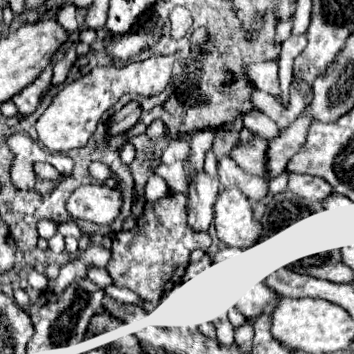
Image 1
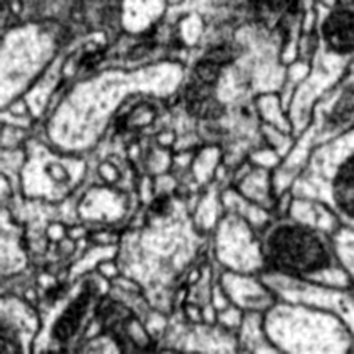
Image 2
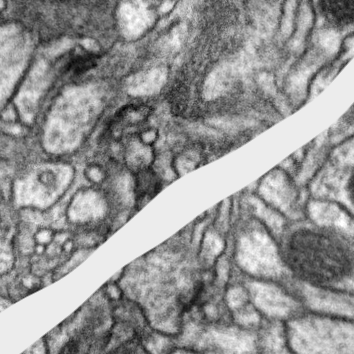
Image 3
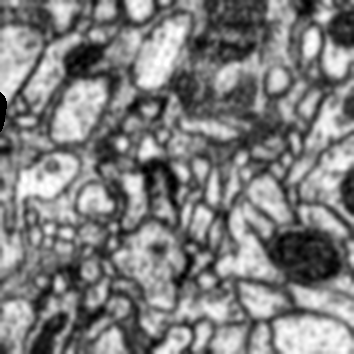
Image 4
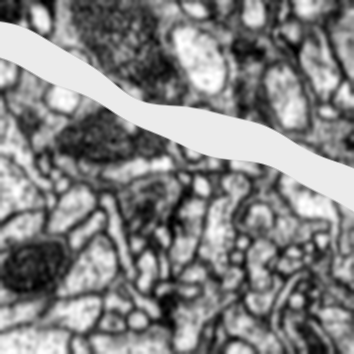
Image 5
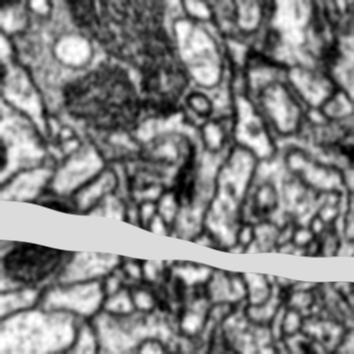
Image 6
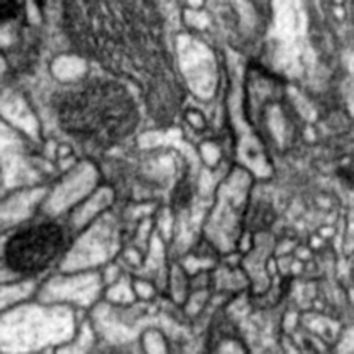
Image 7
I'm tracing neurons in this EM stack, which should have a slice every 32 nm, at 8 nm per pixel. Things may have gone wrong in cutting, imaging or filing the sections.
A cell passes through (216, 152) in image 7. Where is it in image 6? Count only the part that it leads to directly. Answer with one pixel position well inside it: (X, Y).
(214, 134)

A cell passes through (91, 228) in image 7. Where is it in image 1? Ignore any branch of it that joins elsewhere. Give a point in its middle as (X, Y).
(234, 223)

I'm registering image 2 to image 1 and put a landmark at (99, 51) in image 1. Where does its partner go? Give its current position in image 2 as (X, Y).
(109, 51)

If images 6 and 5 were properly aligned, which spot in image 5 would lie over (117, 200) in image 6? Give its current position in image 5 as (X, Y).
(107, 242)

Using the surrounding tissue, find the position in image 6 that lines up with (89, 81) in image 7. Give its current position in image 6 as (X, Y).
(91, 64)

